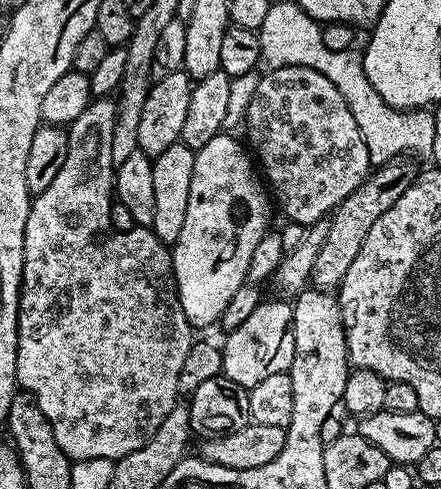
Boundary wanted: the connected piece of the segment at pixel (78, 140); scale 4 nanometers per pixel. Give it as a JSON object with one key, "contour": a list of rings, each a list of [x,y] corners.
{"contour":[[[93,98],[83,114],[79,118],[75,118],[72,124],[68,125],[67,131],[69,134],[69,145],[67,146],[67,158],[63,161],[63,166],[59,170],[59,175],[51,182],[51,186],[47,186],[47,190],[43,190],[43,194],[33,197],[33,205],[27,214],[27,239],[23,245],[23,266],[27,270],[25,284],[21,287],[21,301],[19,302],[19,370],[17,371],[17,383],[24,391],[33,395],[35,402],[39,406],[39,410],[43,410],[43,414],[47,418],[47,422],[51,422],[53,433],[55,434],[55,442],[59,442],[59,450],[63,450],[63,454],[67,454],[70,461],[90,460],[91,458],[107,458],[114,462],[121,459],[122,456],[131,454],[135,450],[139,450],[145,443],[150,440],[155,434],[155,430],[159,430],[159,422],[163,422],[163,418],[167,418],[167,414],[171,414],[171,410],[178,407],[179,393],[179,370],[183,370],[183,362],[187,358],[187,350],[191,350],[191,346],[195,343],[195,329],[190,324],[188,318],[183,314],[183,306],[179,302],[179,294],[177,293],[177,279],[173,273],[173,254],[166,244],[156,236],[152,227],[149,226],[134,226],[129,232],[117,232],[113,228],[111,222],[111,206],[115,203],[115,165],[111,158],[111,134],[115,130],[115,118],[117,117],[117,105],[105,98]]]}

